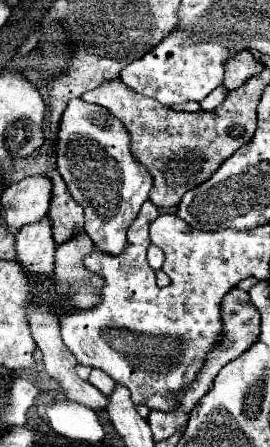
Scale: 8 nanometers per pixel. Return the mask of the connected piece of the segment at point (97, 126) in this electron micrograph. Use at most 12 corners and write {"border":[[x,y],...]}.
{"border":[[69,100],[57,170],[105,254],[153,178],[109,110]]}

